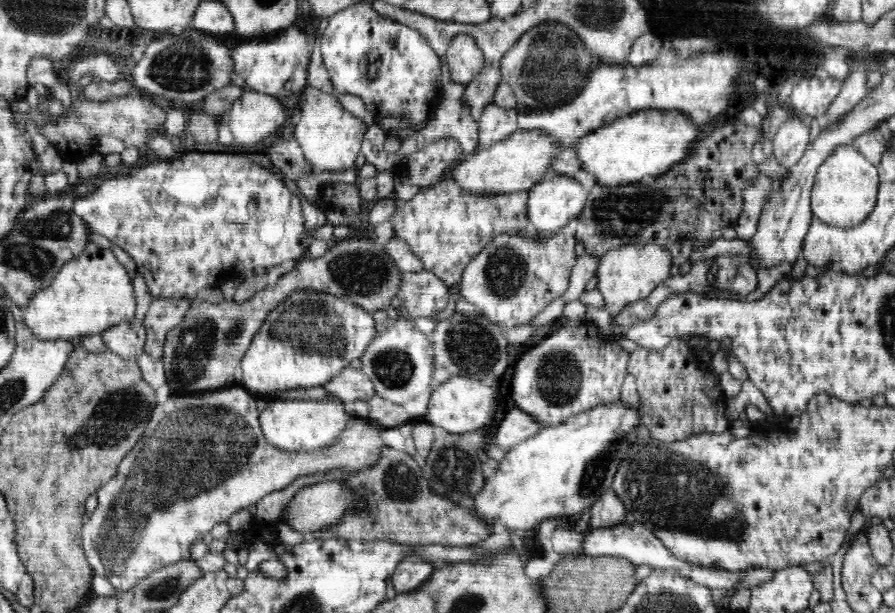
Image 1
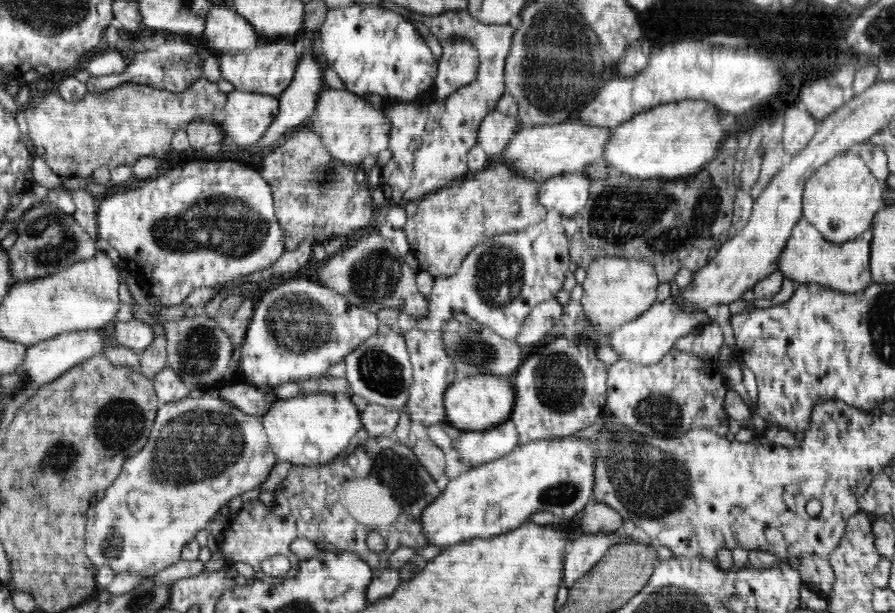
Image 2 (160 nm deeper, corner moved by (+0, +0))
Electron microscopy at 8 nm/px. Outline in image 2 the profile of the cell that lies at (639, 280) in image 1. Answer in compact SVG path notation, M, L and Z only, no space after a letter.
M618 256L596 257L586 268L583 293L580 299L581 310L590 322L579 336L599 340L608 337L622 324L636 320L656 302L656 292L660 283L653 264L643 258Z

